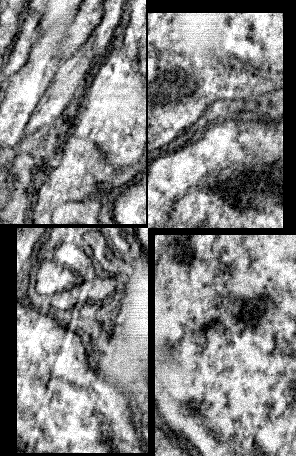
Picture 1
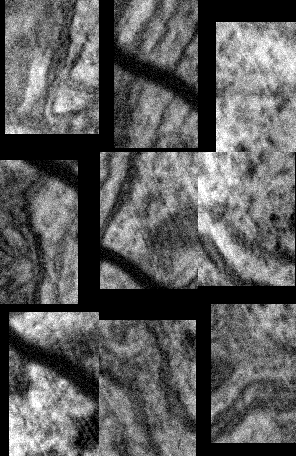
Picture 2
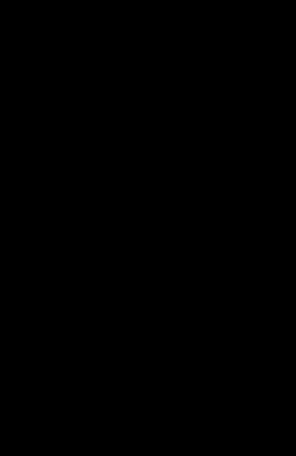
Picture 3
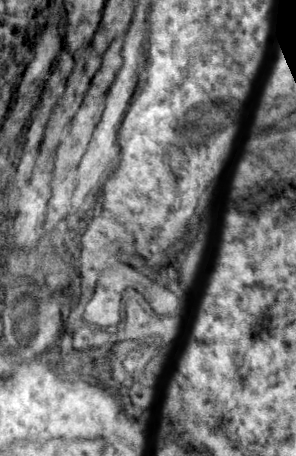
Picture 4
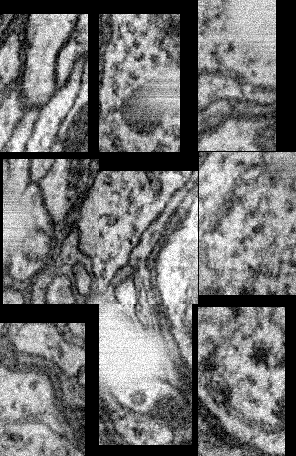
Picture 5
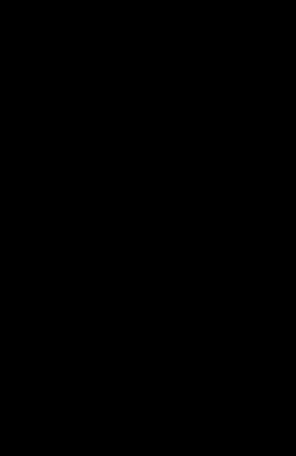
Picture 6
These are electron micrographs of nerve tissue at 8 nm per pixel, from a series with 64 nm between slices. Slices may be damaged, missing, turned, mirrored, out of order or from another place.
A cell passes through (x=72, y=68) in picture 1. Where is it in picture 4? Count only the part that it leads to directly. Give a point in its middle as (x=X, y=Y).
(x=59, y=206)

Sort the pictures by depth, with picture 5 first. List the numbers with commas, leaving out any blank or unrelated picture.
5, 4, 2, 1

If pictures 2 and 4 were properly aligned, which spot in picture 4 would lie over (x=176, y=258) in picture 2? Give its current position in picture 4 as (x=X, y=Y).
(x=209, y=145)

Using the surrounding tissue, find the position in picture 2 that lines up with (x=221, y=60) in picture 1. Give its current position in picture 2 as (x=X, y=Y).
(x=257, y=342)

